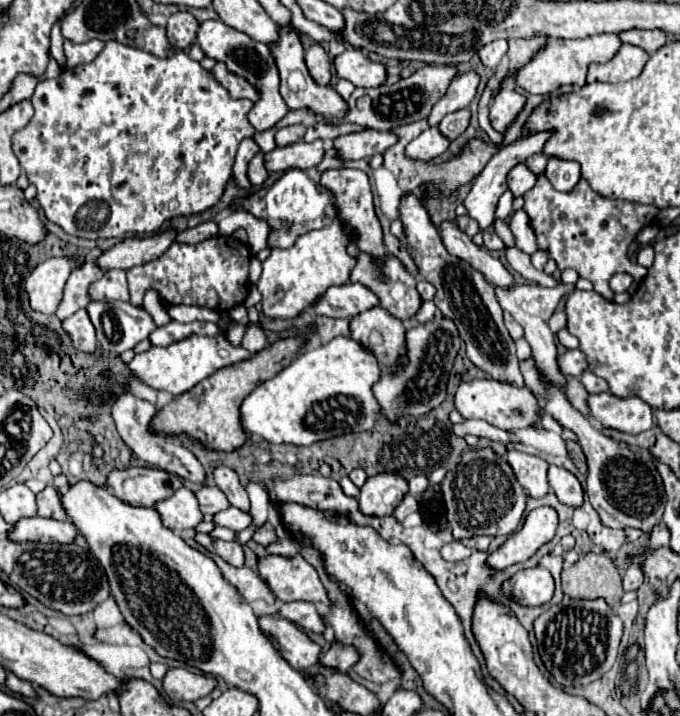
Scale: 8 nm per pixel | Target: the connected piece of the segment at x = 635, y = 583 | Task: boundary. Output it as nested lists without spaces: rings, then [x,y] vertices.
[[[632,564],[626,568],[626,574],[622,578],[624,582],[624,590],[638,590],[642,586],[642,580],[644,580],[644,572],[640,566]]]

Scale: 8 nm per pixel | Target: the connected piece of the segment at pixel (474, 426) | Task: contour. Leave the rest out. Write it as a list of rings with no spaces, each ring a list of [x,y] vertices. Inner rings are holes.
[[[464,420],[462,424],[454,424],[452,432],[456,436],[466,436],[466,434],[474,434],[474,436],[484,436],[496,442],[518,442],[518,438],[514,434],[508,434],[506,430],[500,430],[484,420]]]

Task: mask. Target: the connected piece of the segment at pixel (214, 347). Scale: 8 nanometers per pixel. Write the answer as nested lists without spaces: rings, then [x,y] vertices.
[[[220,334],[216,338],[190,336],[190,338],[184,338],[184,340],[176,342],[176,344],[170,344],[166,348],[152,346],[148,352],[136,354],[134,360],[128,364],[128,368],[134,372],[134,376],[142,384],[146,384],[146,386],[150,386],[154,390],[170,392],[172,396],[180,396],[186,390],[194,388],[204,378],[212,376],[216,370],[232,366],[232,364],[248,360],[248,358],[250,358],[250,352],[244,350],[242,346],[240,348],[230,346],[228,340],[226,340],[226,334]]]

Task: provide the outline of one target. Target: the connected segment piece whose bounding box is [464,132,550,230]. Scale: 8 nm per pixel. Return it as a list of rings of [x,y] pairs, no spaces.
[[[538,132],[538,134],[532,134],[532,136],[526,136],[526,138],[518,138],[516,142],[512,142],[510,146],[502,148],[488,164],[486,168],[476,176],[466,200],[464,200],[464,206],[468,208],[468,216],[474,218],[478,224],[480,224],[480,230],[486,230],[492,222],[494,222],[494,212],[496,212],[496,204],[498,204],[498,198],[506,192],[506,174],[520,162],[526,162],[532,154],[538,154],[542,152],[546,140],[550,138],[550,132]]]

